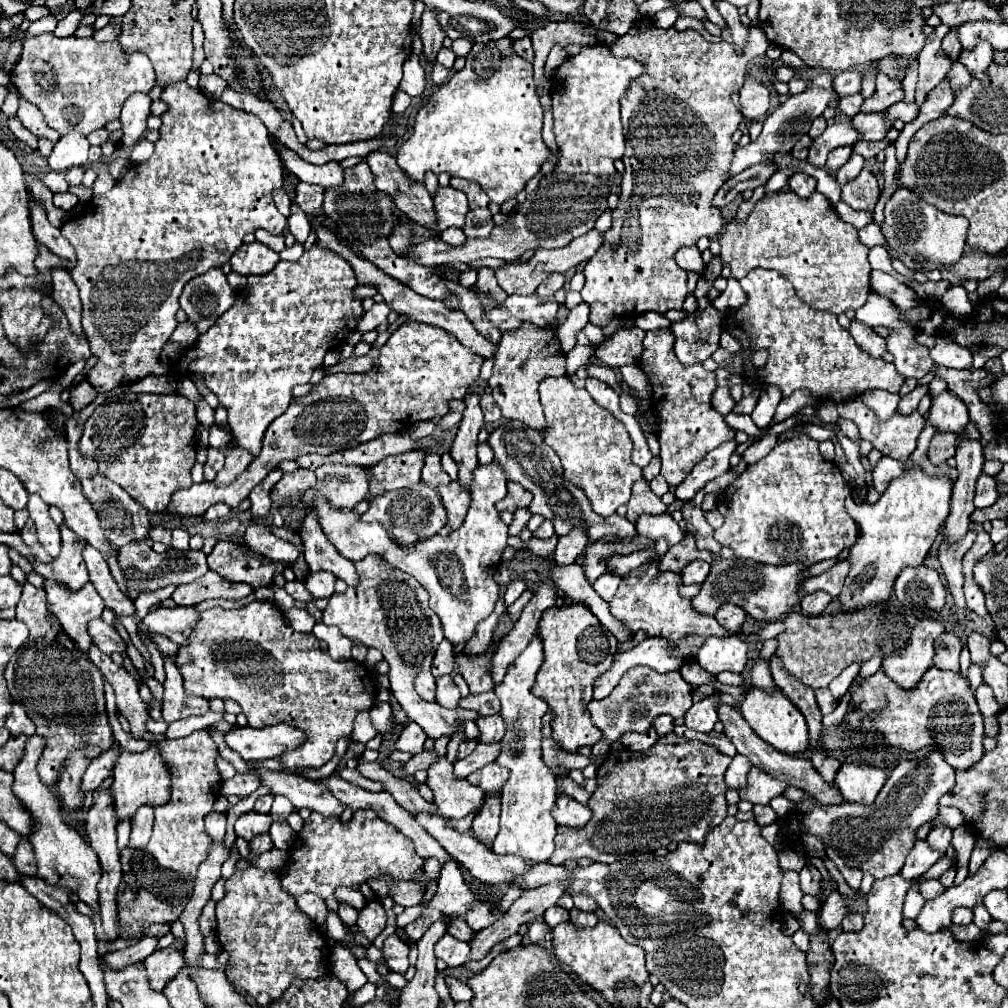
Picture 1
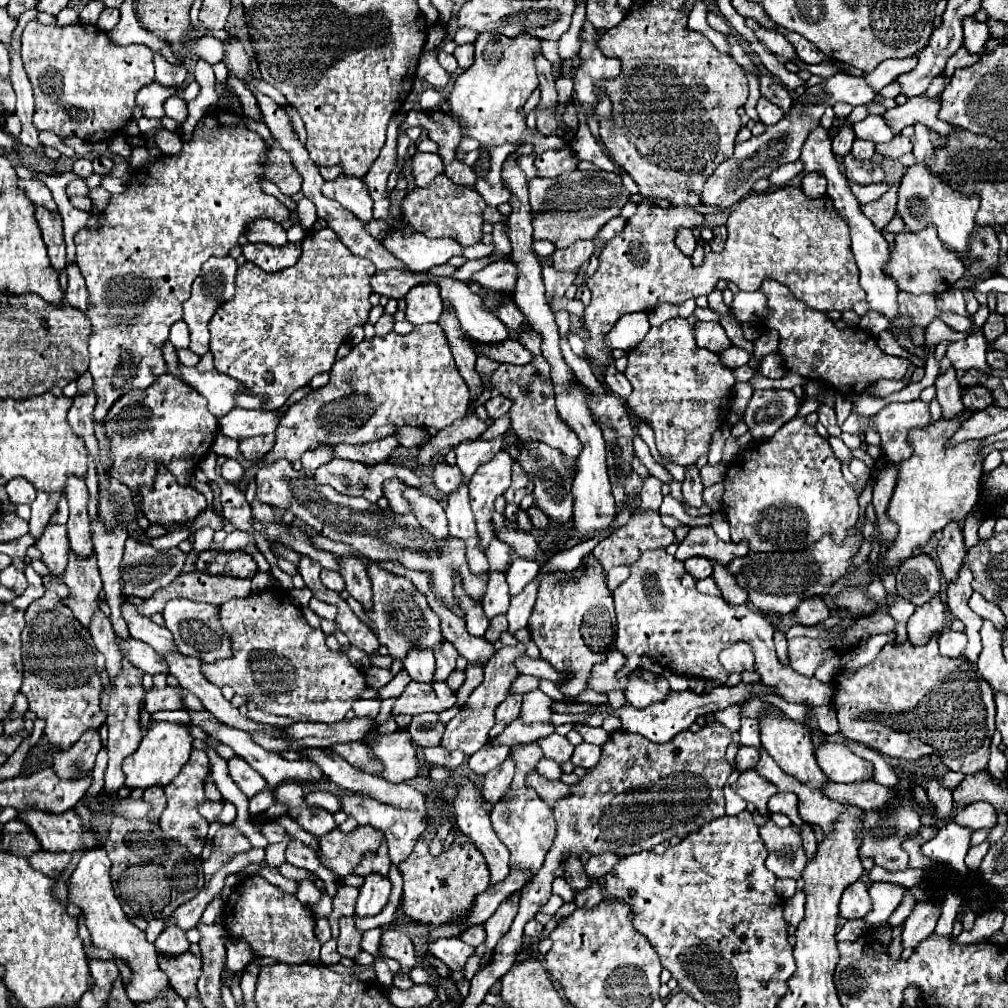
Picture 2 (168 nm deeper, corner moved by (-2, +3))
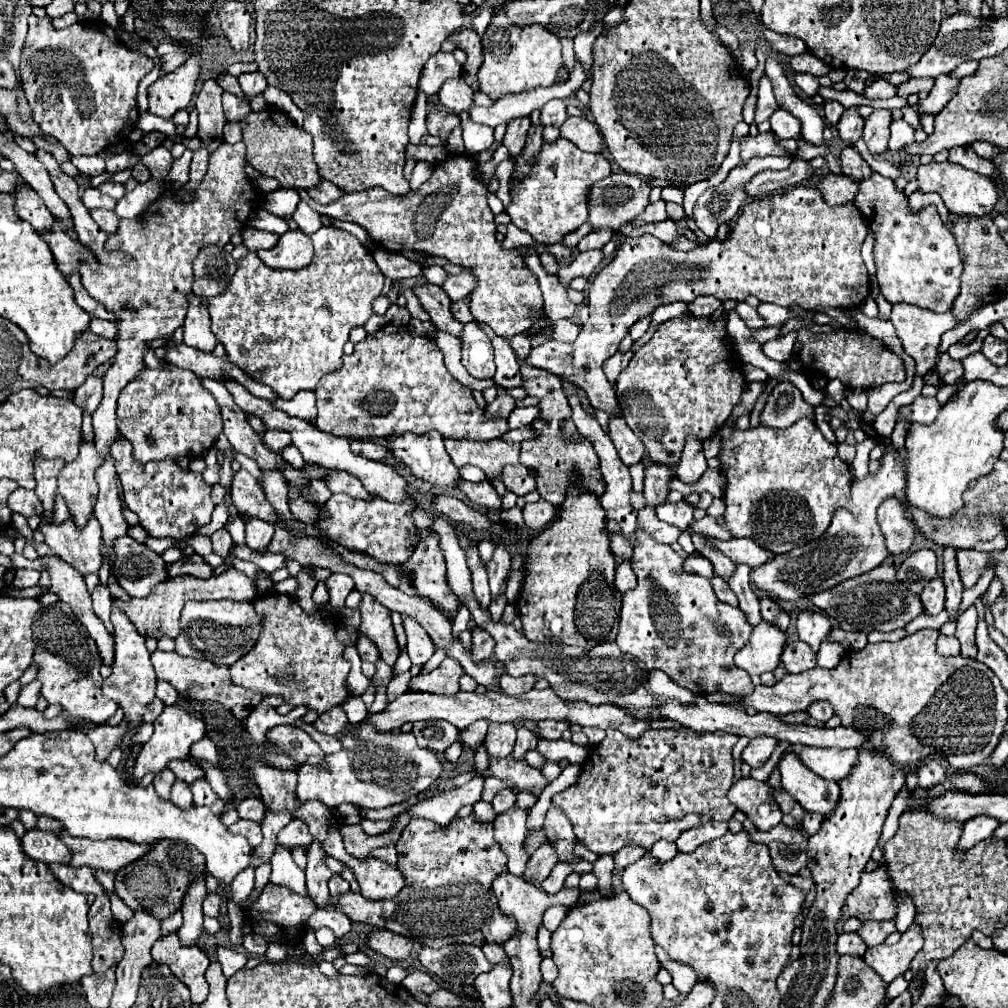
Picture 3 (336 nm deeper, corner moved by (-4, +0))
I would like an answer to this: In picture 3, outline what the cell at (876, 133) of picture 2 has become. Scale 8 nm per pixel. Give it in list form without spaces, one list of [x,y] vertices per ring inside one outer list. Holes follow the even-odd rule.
[[[893,120],[889,126],[889,150],[901,150],[913,142],[913,128],[905,120]]]

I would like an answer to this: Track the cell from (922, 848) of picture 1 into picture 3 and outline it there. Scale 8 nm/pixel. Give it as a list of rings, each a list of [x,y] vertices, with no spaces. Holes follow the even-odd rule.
[[[975,816],[973,820],[967,820],[963,824],[963,834],[957,842],[957,852],[967,852],[969,848],[973,848],[977,842],[987,840],[993,830],[999,826],[997,820],[993,820],[991,816]]]

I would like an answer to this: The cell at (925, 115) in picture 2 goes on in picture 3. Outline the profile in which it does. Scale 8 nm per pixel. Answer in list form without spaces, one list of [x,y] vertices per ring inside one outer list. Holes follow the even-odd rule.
[[[941,74],[935,78],[935,86],[929,92],[929,96],[925,100],[919,100],[919,116],[923,114],[931,114],[931,110],[941,110],[951,96],[957,92],[957,78],[951,78],[947,74]]]

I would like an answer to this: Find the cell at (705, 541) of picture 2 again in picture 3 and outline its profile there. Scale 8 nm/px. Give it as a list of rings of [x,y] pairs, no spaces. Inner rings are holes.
[[[709,538],[707,542],[709,542],[709,546],[721,550],[725,556],[729,556],[735,564],[747,564],[749,568],[757,568],[775,556],[775,554],[763,550],[761,546],[757,546],[749,538],[731,538],[727,542]]]

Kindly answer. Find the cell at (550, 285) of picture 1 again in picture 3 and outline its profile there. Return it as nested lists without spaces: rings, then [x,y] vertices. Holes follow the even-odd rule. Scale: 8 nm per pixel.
[[[601,230],[601,232],[589,232],[575,248],[575,252],[583,252],[583,250],[595,250],[595,248],[603,248],[609,240],[611,240],[613,232],[609,230]]]

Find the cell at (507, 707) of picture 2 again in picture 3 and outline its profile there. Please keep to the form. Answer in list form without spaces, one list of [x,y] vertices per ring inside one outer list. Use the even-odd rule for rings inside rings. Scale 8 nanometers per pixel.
[[[505,674],[505,676],[501,676],[501,690],[503,690],[507,696],[521,696],[521,694],[529,692],[535,682],[537,682],[537,678],[531,676],[531,674],[519,676],[519,678],[513,678],[513,676]]]

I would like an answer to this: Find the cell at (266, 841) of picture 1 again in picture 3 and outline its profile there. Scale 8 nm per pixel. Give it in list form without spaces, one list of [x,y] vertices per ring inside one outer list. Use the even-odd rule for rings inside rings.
[[[291,820],[277,834],[277,842],[281,846],[291,848],[291,846],[309,846],[313,842],[313,838],[309,836],[309,830],[305,828],[305,824],[301,824],[301,820]]]

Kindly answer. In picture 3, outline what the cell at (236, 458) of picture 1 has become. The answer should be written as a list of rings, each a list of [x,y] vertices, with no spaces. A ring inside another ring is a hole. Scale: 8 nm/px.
[[[267,430],[263,434],[263,444],[271,450],[271,452],[283,452],[283,448],[287,448],[291,444],[289,440],[289,432],[285,430]]]

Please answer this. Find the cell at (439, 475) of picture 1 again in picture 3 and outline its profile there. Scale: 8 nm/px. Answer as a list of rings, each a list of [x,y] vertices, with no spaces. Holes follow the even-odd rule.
[[[459,480],[457,482],[457,488],[475,504],[479,506],[485,506],[489,510],[499,510],[501,508],[501,500],[495,492],[495,488],[485,480],[485,482],[467,482],[467,480]]]

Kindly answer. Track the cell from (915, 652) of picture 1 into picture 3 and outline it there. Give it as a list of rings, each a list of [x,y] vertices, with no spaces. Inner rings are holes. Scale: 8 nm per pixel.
[[[941,578],[933,580],[933,584],[927,584],[923,588],[921,602],[923,602],[923,614],[927,616],[937,616],[945,608],[945,586]]]

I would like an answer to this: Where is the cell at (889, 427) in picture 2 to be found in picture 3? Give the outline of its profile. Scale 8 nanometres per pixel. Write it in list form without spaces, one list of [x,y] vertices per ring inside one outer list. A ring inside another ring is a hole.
[[[915,398],[915,402],[911,406],[901,406],[899,408],[899,418],[897,420],[905,420],[905,422],[919,422],[919,424],[931,424],[937,418],[939,412],[939,404],[935,398]]]

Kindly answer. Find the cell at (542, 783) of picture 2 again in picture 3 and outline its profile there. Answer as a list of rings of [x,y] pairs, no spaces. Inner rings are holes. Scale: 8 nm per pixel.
[[[507,756],[501,760],[491,760],[489,774],[515,784],[519,792],[523,792],[523,790],[531,792],[535,798],[539,798],[547,786],[547,780],[541,774],[541,770],[531,768],[525,760],[513,760],[513,756]]]

